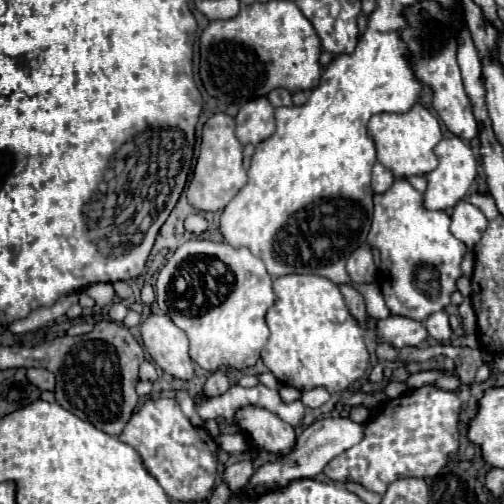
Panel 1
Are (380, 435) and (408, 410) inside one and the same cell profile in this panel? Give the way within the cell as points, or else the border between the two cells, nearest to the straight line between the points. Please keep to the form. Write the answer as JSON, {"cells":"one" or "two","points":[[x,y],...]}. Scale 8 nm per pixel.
{"cells":"one","points":[[393,423]]}

